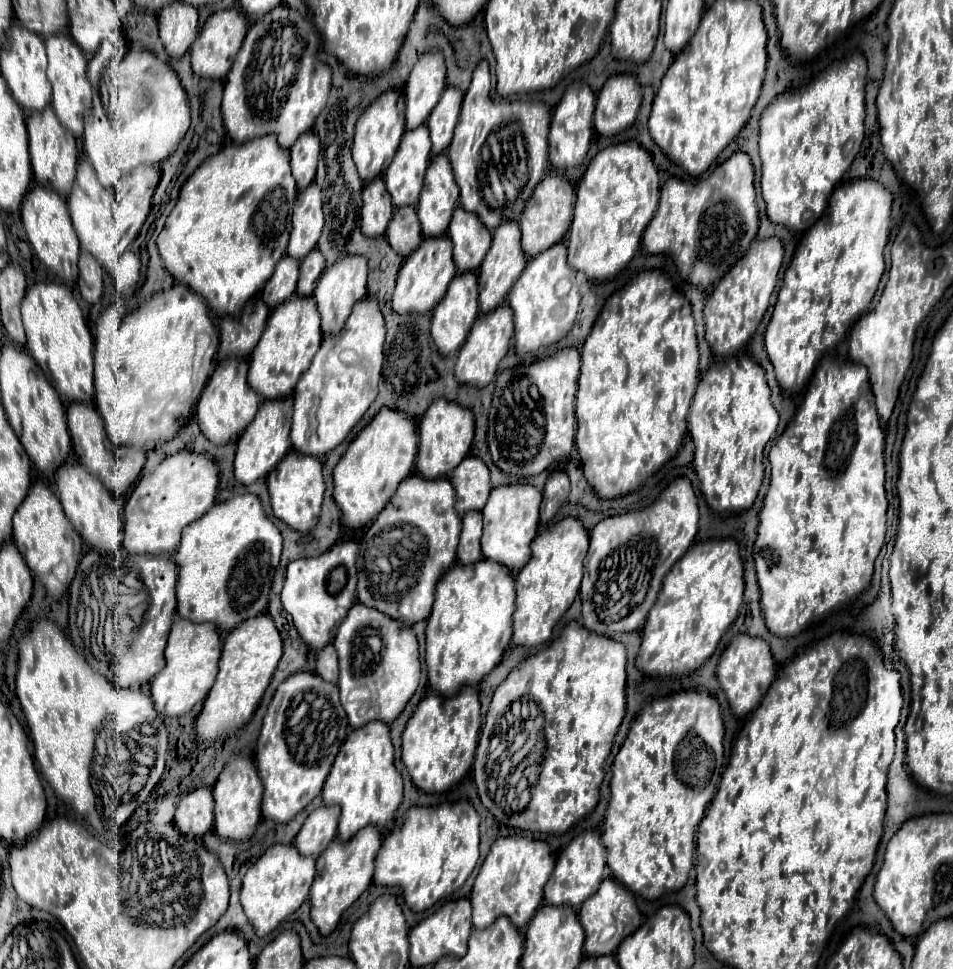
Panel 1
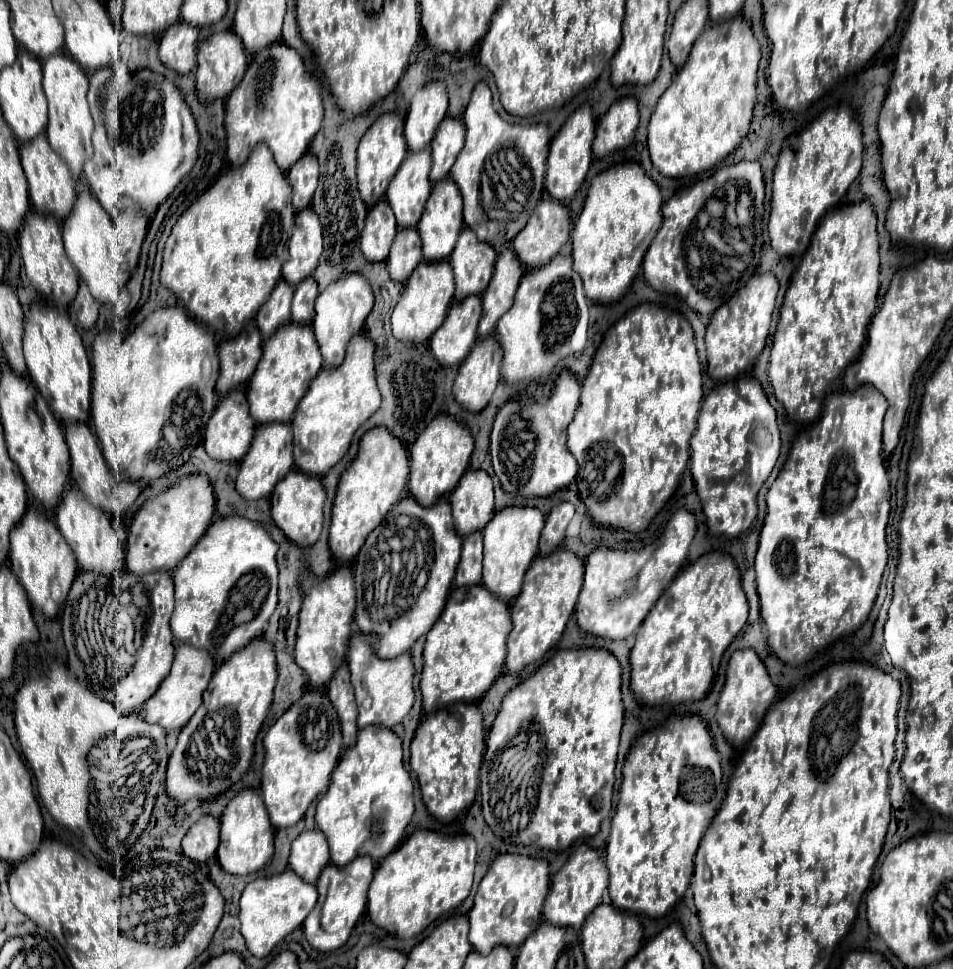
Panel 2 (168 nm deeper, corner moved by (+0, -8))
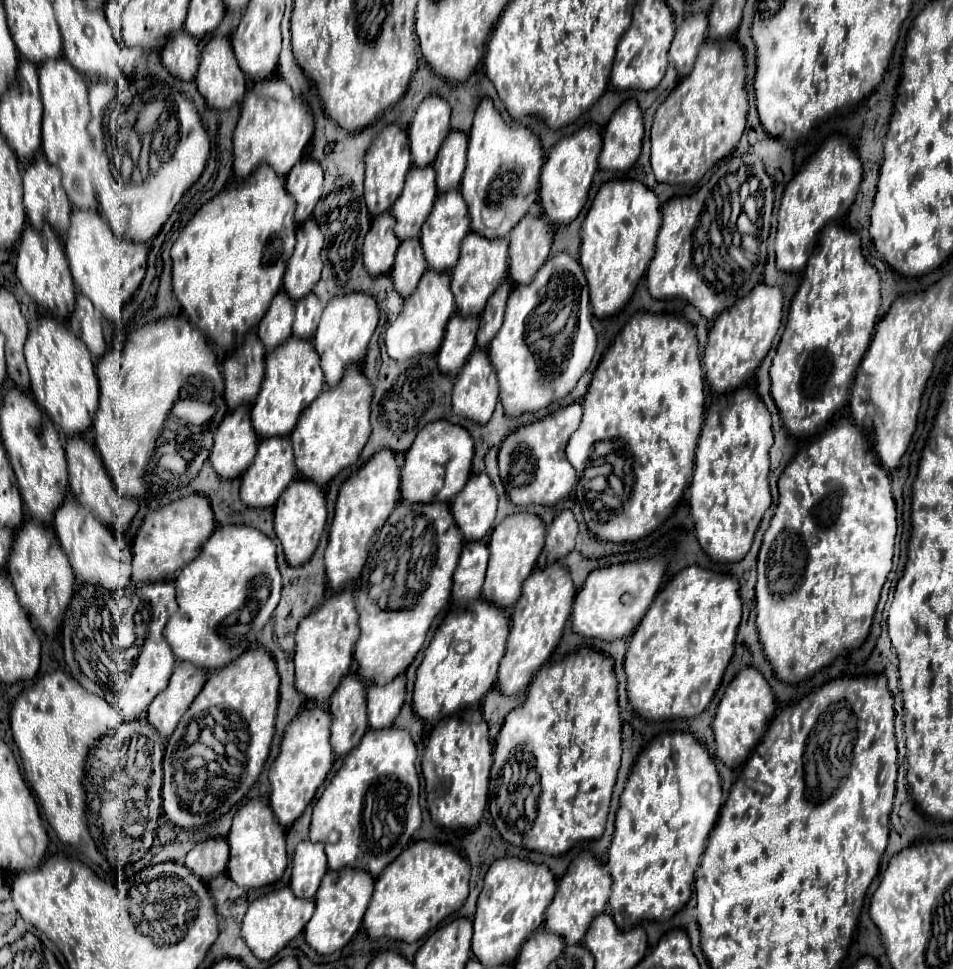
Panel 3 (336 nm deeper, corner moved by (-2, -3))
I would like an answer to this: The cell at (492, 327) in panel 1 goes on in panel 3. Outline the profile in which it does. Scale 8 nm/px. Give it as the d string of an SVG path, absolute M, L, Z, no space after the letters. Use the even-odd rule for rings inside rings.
M475 349L457 375L453 411L477 423L487 423L497 403L497 373L485 349Z

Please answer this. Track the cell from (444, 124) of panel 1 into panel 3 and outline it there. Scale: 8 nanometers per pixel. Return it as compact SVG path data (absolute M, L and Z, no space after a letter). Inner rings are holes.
M451 131L445 137L443 147L439 149L435 161L431 163L437 173L439 193L459 187L465 169L465 151L467 151L467 133Z

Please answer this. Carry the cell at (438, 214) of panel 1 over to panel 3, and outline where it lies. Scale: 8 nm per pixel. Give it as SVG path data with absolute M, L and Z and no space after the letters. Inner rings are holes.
M459 189L439 193L439 197L435 199L435 205L423 225L423 231L421 231L421 245L423 245L423 253L425 253L429 269L449 269L451 271L455 267L455 261L459 259L461 241L469 231L471 231L471 219L469 219L467 205L465 205Z

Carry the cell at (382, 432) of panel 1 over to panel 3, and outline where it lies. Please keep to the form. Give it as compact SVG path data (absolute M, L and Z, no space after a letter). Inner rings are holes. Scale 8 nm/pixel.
M381 449L339 487L335 517L329 533L329 545L325 551L327 581L333 591L341 589L343 585L361 575L375 533L383 527L389 513L399 503L399 471L401 467L397 463L395 451Z

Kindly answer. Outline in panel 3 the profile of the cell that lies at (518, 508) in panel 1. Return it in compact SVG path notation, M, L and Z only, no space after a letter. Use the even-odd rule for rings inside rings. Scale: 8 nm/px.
M517 513L505 517L491 533L489 537L489 569L483 585L483 597L503 609L511 607L517 603L521 595L521 585L523 581L531 575L533 567L537 565L537 557L543 549L545 541L545 525L539 515L531 513Z

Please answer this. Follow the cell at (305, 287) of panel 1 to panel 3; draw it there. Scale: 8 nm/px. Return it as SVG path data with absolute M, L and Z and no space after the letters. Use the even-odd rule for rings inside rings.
M315 293L299 299L295 303L295 321L293 321L293 335L295 337L313 337L315 325L319 323L323 311L323 303Z

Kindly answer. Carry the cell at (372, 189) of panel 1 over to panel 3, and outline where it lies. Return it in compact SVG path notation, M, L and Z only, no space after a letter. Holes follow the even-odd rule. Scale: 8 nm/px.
M391 213L373 219L363 241L363 265L369 273L387 273L393 267L395 251L401 241L395 235L395 221Z

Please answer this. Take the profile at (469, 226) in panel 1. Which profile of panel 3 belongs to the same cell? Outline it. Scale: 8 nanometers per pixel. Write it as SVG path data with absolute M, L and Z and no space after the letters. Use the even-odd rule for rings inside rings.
M471 231L461 245L461 255L457 265L451 271L451 291L455 295L459 315L479 315L485 309L489 295L497 289L507 271L507 241L505 239L487 239Z

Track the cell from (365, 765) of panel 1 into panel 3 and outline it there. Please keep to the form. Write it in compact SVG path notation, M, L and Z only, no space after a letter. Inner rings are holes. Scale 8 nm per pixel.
M387 727L379 731L369 729L363 735L361 743L343 759L341 769L335 773L335 777L313 807L309 837L311 841L321 841L325 845L331 869L355 867L367 869L373 873L373 877L379 877L379 873L411 843L415 829L419 829L421 825L419 777L415 771L415 759L417 749L411 741L409 731L397 727Z

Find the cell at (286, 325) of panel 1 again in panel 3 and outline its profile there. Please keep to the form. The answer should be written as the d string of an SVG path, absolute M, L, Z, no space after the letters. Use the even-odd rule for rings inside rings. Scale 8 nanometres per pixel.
M289 337L285 343L275 347L265 359L265 377L261 391L251 409L251 421L259 437L287 435L295 429L299 415L315 401L323 389L323 371L319 355L315 353L311 339Z

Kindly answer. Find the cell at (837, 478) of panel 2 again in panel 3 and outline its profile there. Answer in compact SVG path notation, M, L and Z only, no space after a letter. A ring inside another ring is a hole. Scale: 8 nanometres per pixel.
M841 419L839 423L833 423L821 435L817 435L805 449L801 449L793 457L793 461L783 469L783 473L777 481L777 489L779 489L779 505L773 513L769 529L763 535L763 545L761 545L759 557L757 557L757 585L755 585L757 629L759 629L759 639L763 643L763 651L765 651L767 659L771 661L777 677L785 683L799 683L805 677L811 677L815 671L827 667L843 649L859 647L865 641L871 621L873 621L877 601L879 601L879 593L881 593L885 579L891 571L893 541L895 541L895 531L897 531L897 519L895 519L897 513L895 513L895 501L891 495L891 475L877 461L871 431L859 427L853 419Z

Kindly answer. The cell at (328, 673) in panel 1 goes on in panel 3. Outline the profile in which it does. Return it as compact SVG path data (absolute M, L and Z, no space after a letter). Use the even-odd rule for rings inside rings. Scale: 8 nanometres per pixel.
M357 673L343 677L329 701L329 711L333 715L331 745L337 757L345 757L361 741L367 731L365 715L365 687Z

